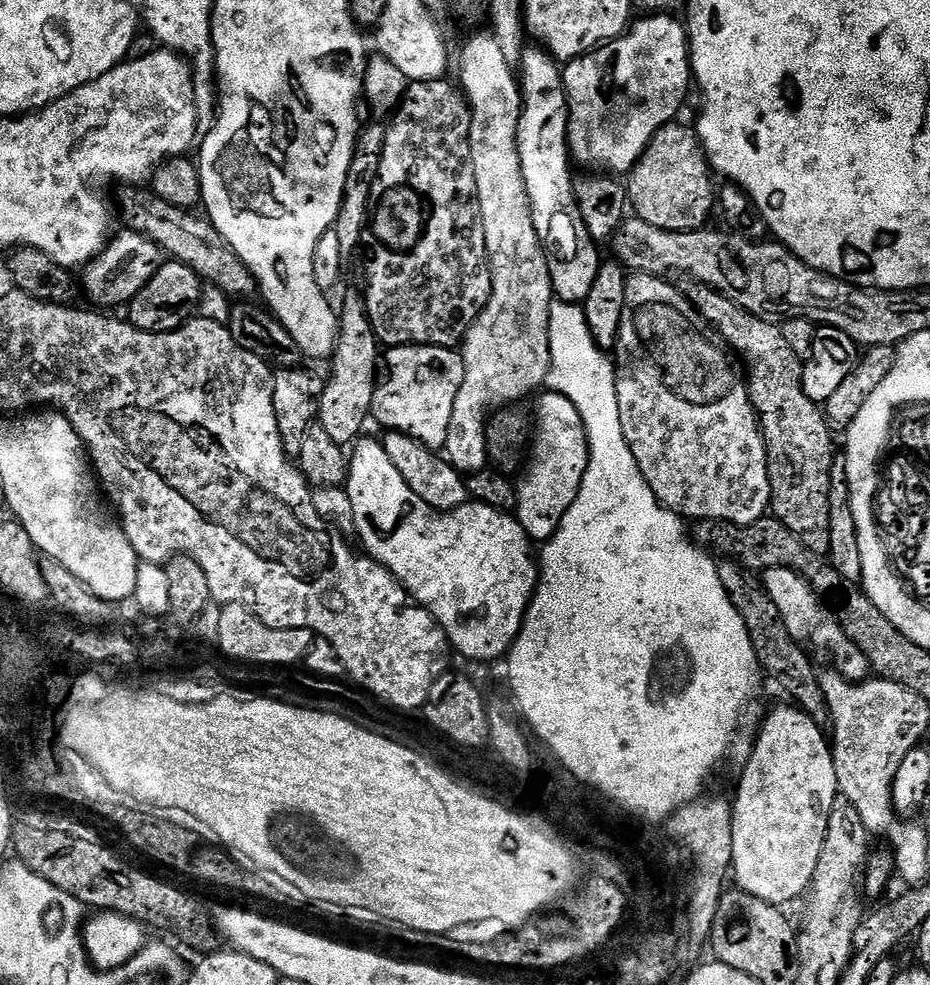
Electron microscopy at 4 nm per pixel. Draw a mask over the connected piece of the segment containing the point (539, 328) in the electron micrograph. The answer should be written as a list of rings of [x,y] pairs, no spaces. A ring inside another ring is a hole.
[[[480,31],[472,34],[477,36],[469,38],[468,45],[460,56],[458,84],[472,110],[470,150],[474,162],[480,213],[486,234],[488,261],[492,271],[492,293],[490,302],[486,302],[482,314],[474,322],[474,326],[470,326],[470,330],[464,335],[462,341],[464,377],[462,386],[458,386],[458,396],[454,398],[450,428],[443,447],[448,463],[453,464],[462,474],[480,472],[483,468],[489,467],[484,425],[488,423],[490,413],[505,406],[515,405],[523,401],[520,399],[527,392],[539,393],[545,387],[550,370],[548,325],[550,324],[550,306],[554,299],[550,270],[544,247],[540,245],[538,230],[534,230],[532,207],[530,198],[526,194],[526,182],[522,178],[522,162],[518,154],[518,126],[522,107],[518,76],[513,65],[508,64],[503,57],[502,46],[498,46],[491,31]]]

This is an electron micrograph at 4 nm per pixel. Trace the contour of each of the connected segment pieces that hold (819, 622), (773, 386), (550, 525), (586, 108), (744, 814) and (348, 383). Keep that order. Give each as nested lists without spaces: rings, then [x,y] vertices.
[[[767,568],[762,574],[764,591],[768,593],[771,602],[778,608],[786,629],[790,632],[790,638],[798,644],[807,646],[809,649],[817,648],[825,652],[833,660],[835,671],[848,680],[867,680],[870,676],[870,667],[866,654],[854,646],[854,642],[844,632],[844,627],[837,620],[835,612],[811,588],[804,576],[799,576],[789,568]]]
[[[695,282],[685,283],[683,295],[687,296],[696,313],[708,323],[709,328],[739,359],[746,369],[748,393],[754,406],[756,416],[760,419],[760,431],[764,434],[764,445],[768,451],[768,477],[772,487],[770,512],[781,520],[800,541],[810,550],[827,554],[830,550],[830,482],[832,481],[832,436],[833,429],[828,427],[828,420],[823,414],[821,405],[806,398],[802,386],[804,366],[799,356],[790,350],[785,341],[781,325],[771,324],[746,310],[742,310],[733,300],[716,292],[710,286]]]
[[[551,390],[545,391],[540,398],[540,405],[534,408],[530,451],[519,477],[521,480],[516,484],[514,513],[533,542],[547,542],[555,534],[566,510],[570,510],[574,498],[578,498],[582,478],[588,469],[588,435],[574,402]]]
[[[644,14],[639,17],[635,23],[629,27],[627,32],[614,40],[607,41],[600,45],[599,48],[593,48],[591,52],[584,56],[579,56],[577,60],[567,61],[563,65],[562,75],[564,77],[564,91],[568,94],[568,147],[570,156],[577,165],[585,164],[588,170],[607,170],[612,174],[627,174],[631,172],[632,167],[638,162],[638,158],[646,150],[650,138],[662,126],[673,123],[680,112],[680,107],[684,104],[684,99],[688,96],[688,84],[693,83],[692,65],[690,63],[690,49],[688,46],[688,30],[683,23],[676,21],[677,17],[672,14]]]
[[[801,707],[776,708],[772,713],[763,717],[758,729],[758,735],[752,746],[752,754],[743,765],[744,773],[740,776],[740,789],[736,792],[736,804],[731,805],[732,829],[734,830],[734,850],[732,851],[732,872],[734,873],[735,887],[741,892],[750,894],[754,898],[762,898],[762,902],[770,902],[777,906],[785,906],[791,900],[796,900],[805,895],[812,886],[814,870],[818,870],[818,858],[822,854],[822,842],[826,842],[826,826],[830,822],[830,810],[834,807],[834,798],[838,795],[836,775],[834,774],[834,762],[832,761],[832,749],[830,740],[822,729],[814,724],[807,713]]]
[[[359,291],[348,292],[344,301],[338,304],[340,332],[336,336],[336,348],[332,351],[332,377],[324,381],[320,399],[318,423],[331,437],[332,441],[352,446],[361,439],[364,423],[369,423],[372,414],[372,403],[378,383],[376,367],[382,364],[382,348],[374,334],[374,326],[368,317],[363,295]]]

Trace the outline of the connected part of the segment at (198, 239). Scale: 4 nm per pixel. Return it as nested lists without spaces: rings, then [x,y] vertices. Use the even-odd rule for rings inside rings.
[[[124,186],[119,189],[120,192],[120,212],[118,208],[118,216],[124,219],[123,227],[129,232],[137,232],[142,234],[147,240],[153,240],[155,244],[159,244],[161,249],[173,261],[180,261],[187,267],[190,267],[197,273],[201,281],[207,282],[211,287],[225,293],[229,298],[252,298],[257,295],[258,285],[256,277],[242,262],[242,258],[238,258],[238,254],[234,254],[234,250],[230,246],[230,242],[226,242],[226,238],[222,238],[222,234],[218,234],[218,230],[212,224],[211,220],[203,215],[194,215],[189,209],[179,208],[171,205],[170,202],[164,201],[161,197],[156,196],[155,192],[145,190],[140,186]]]

